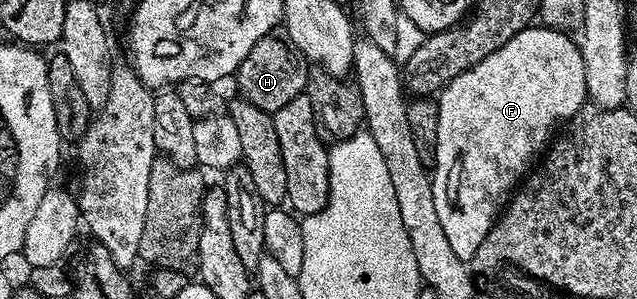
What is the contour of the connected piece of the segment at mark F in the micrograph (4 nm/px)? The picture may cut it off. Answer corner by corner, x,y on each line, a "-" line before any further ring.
552,26
527,27
519,34
515,34
515,38
511,38
511,42
499,46
499,50
495,50
495,54
487,54
487,58
483,58
483,62
479,62
475,66
471,66
471,70
459,74
459,78
455,78
446,88
441,89
436,97
437,113
439,114
439,138
437,139
435,162
431,165
433,197
435,198
435,210
439,214
439,222
443,222
443,230
451,242
451,250
455,250
455,254
459,254
461,260
466,262
472,260
475,250
479,250
483,238
487,238
487,234
493,228
498,216
501,215
509,197
518,187
519,181
530,171
534,161
546,151
551,137
558,131
556,128
561,123
562,127
566,122
572,120
575,113
580,108
584,108
587,103
587,74
583,70
581,46
574,37
572,40
569,36
572,35
568,31

